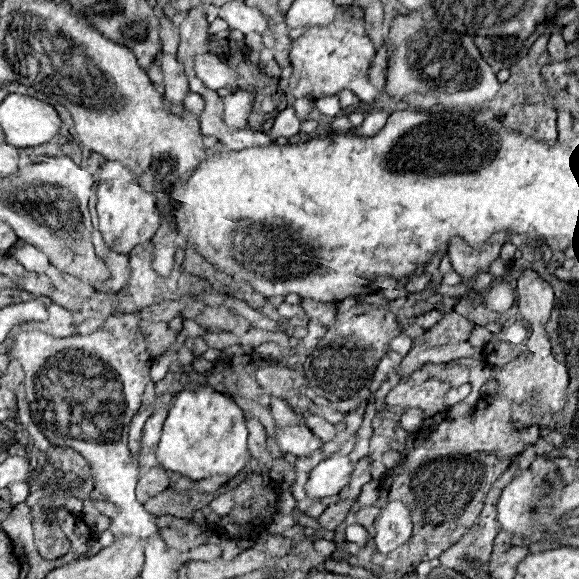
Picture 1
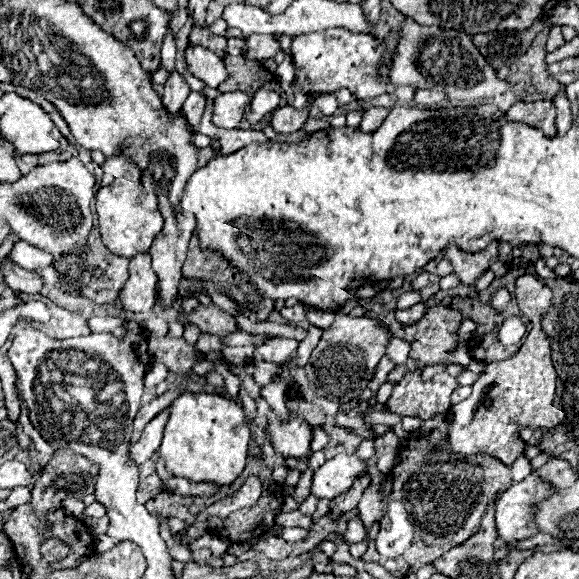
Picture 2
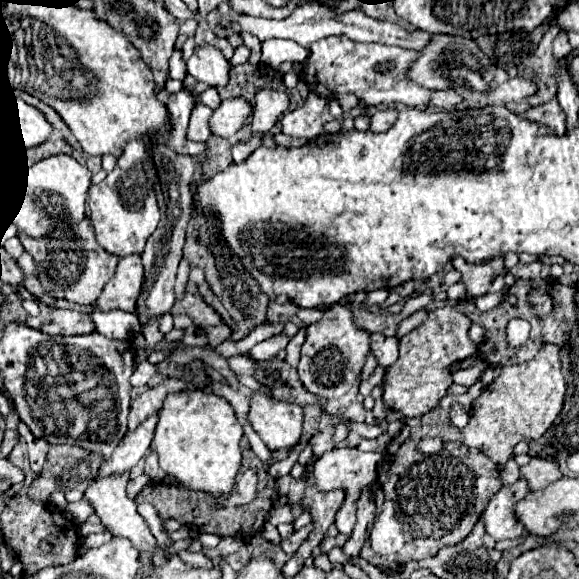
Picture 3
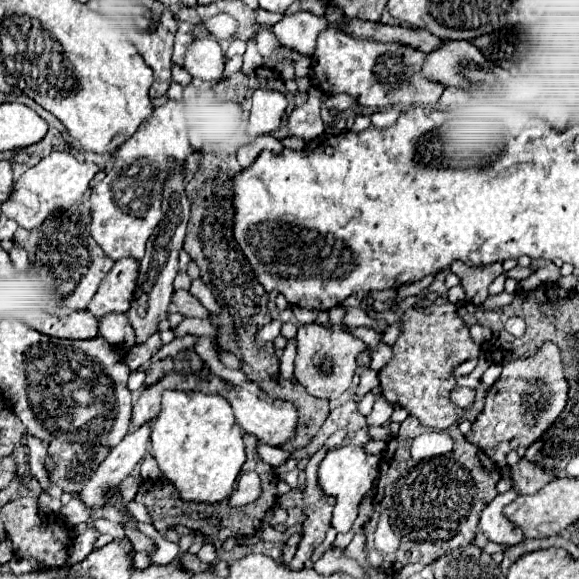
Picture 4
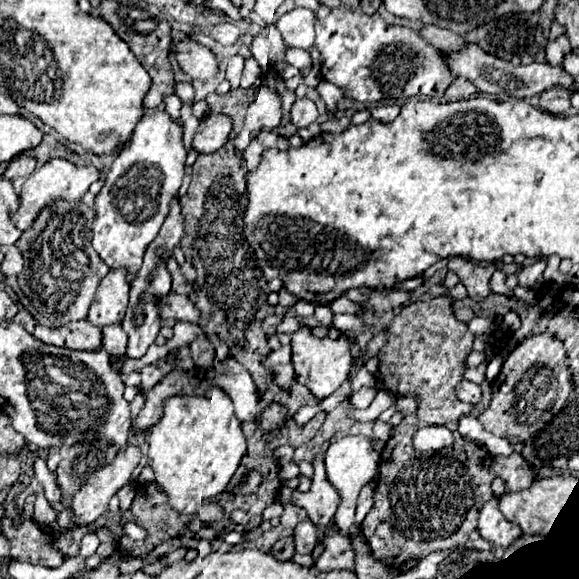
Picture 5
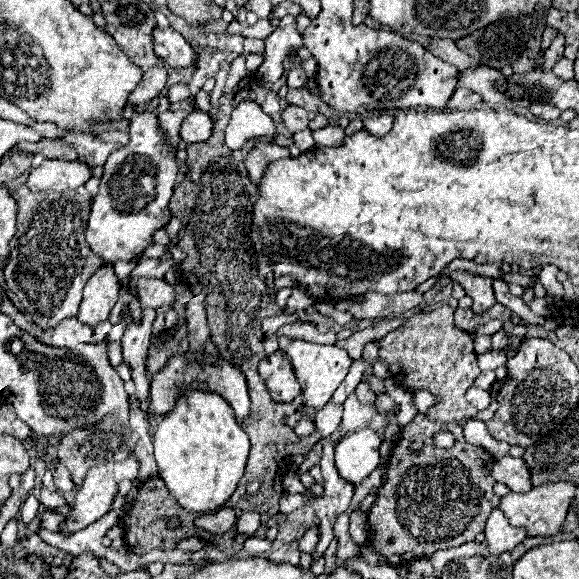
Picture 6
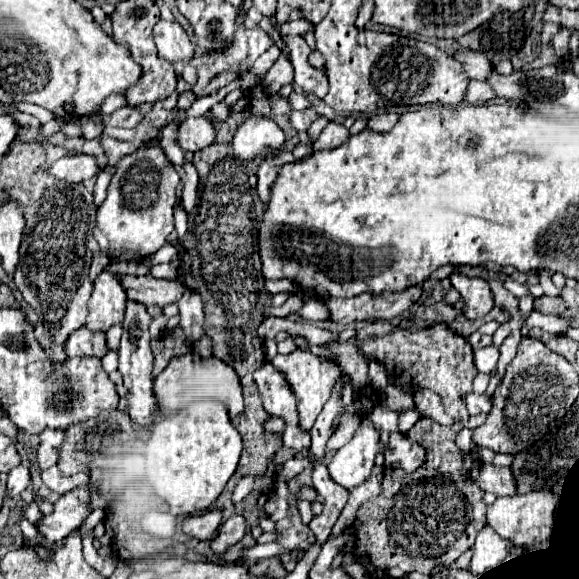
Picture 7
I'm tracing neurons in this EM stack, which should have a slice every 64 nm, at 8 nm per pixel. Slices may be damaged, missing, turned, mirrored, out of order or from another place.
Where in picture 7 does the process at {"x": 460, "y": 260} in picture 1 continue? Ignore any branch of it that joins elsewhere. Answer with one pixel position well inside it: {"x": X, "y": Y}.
{"x": 478, "y": 298}

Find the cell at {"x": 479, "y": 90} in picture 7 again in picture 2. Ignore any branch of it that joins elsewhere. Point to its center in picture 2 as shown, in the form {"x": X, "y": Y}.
{"x": 426, "y": 99}

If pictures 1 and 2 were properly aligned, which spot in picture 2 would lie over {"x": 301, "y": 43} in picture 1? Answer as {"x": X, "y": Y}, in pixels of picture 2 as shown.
{"x": 300, "y": 41}

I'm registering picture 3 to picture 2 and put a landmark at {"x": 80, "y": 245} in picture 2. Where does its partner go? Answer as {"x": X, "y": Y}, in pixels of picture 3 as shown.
{"x": 73, "y": 241}

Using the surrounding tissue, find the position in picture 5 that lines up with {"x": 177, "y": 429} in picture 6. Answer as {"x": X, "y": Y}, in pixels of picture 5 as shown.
{"x": 172, "y": 436}

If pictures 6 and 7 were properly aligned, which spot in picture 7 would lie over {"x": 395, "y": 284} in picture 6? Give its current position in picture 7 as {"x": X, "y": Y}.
{"x": 387, "y": 285}

